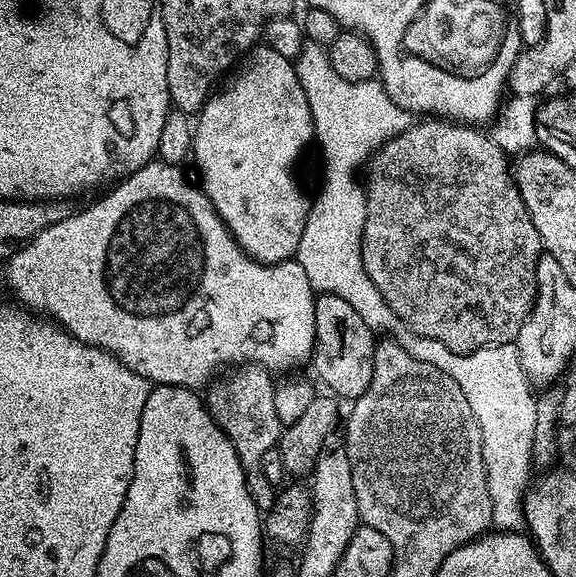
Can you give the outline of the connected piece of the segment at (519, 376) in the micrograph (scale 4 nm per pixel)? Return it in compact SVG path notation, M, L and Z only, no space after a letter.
M304 45L293 65L297 80L301 80L301 88L305 88L309 100L309 112L315 125L314 141L317 146L319 142L323 149L323 187L319 195L314 195L305 232L301 232L297 260L301 268L305 268L305 276L309 276L309 284L319 294L332 294L341 296L341 300L349 300L357 316L361 316L371 330L392 330L394 341L399 342L409 356L425 360L433 364L433 368L441 368L445 376L453 376L453 380L461 384L461 392L465 392L465 400L469 400L469 408L473 408L473 416L477 416L477 424L481 424L483 433L483 463L489 484L489 500L493 504L492 527L499 532L522 531L525 526L523 495L533 478L531 453L533 428L537 428L537 394L521 368L519 349L514 342L506 342L458 354L445 348L441 340L417 336L417 332L404 326L393 308L385 304L385 296L377 292L377 284L373 284L365 272L361 240L367 196L360 179L359 182L355 179L355 173L364 169L365 163L384 142L414 126L416 115L393 104L383 83L375 78L364 82L341 80L341 76L333 72L333 64L324 47Z

